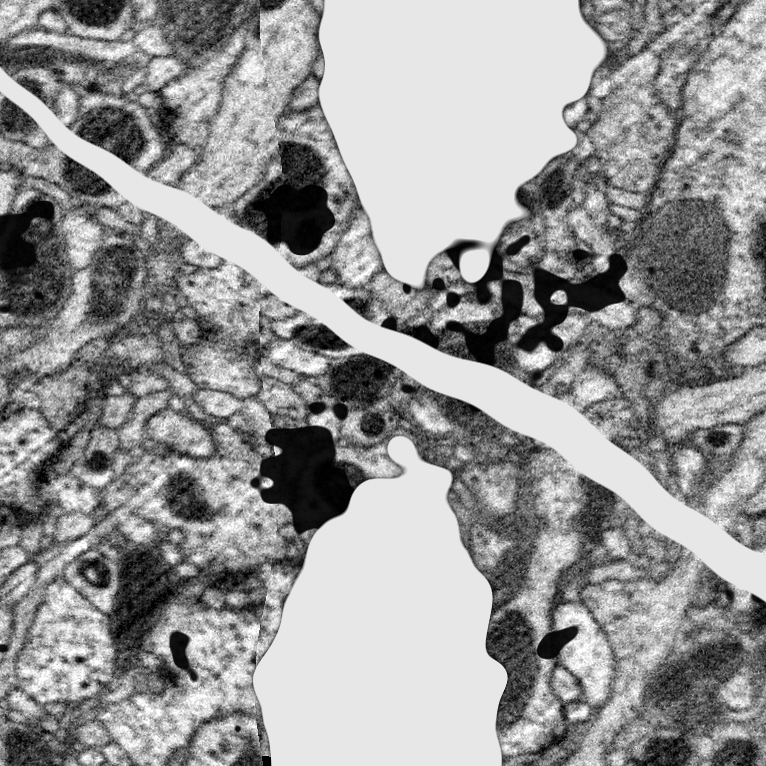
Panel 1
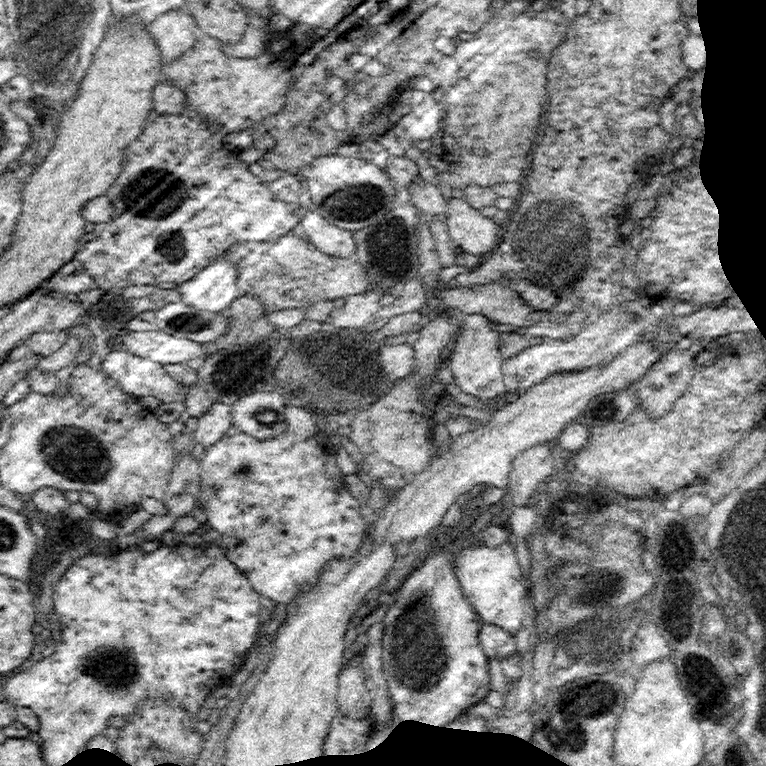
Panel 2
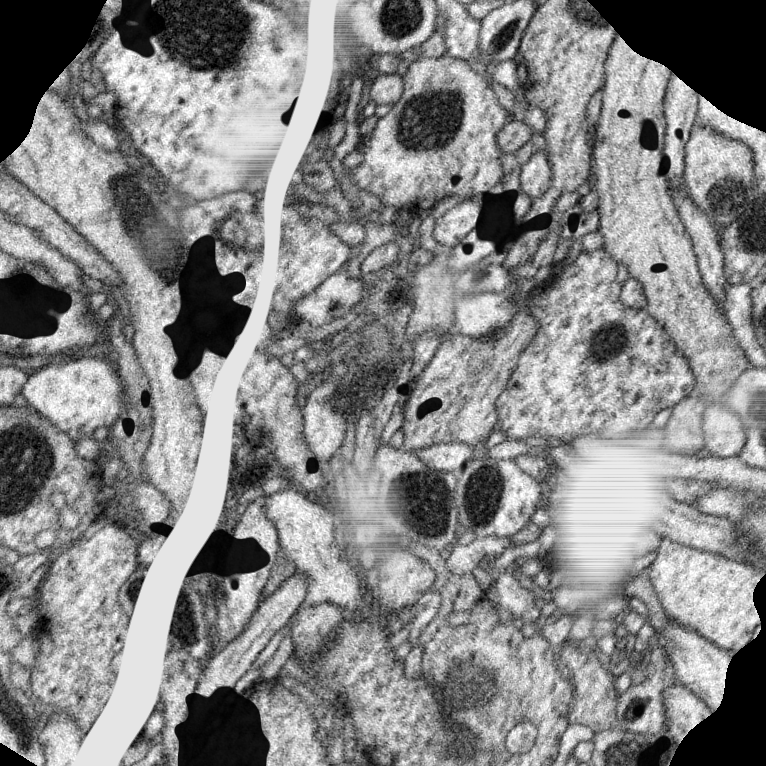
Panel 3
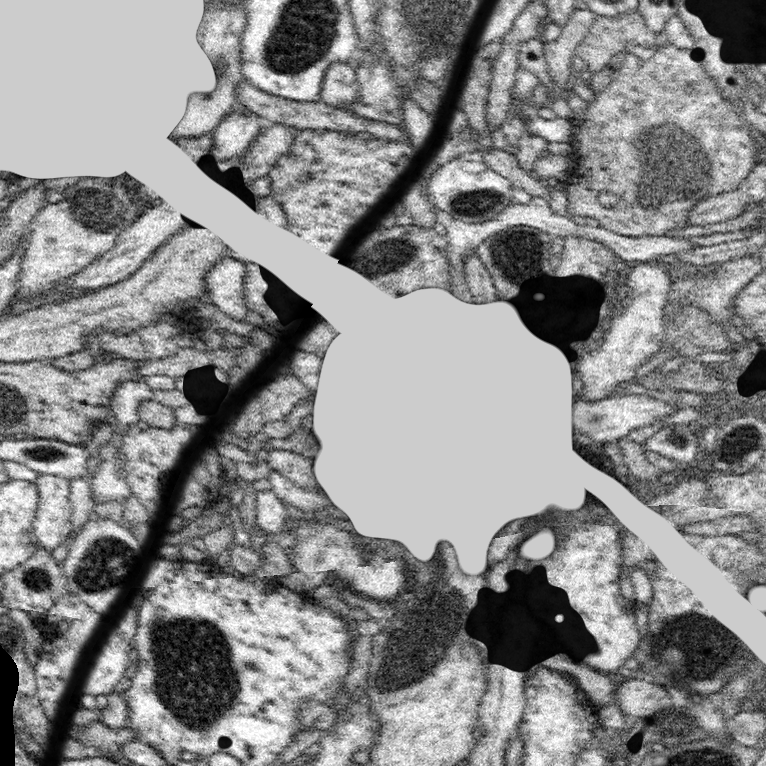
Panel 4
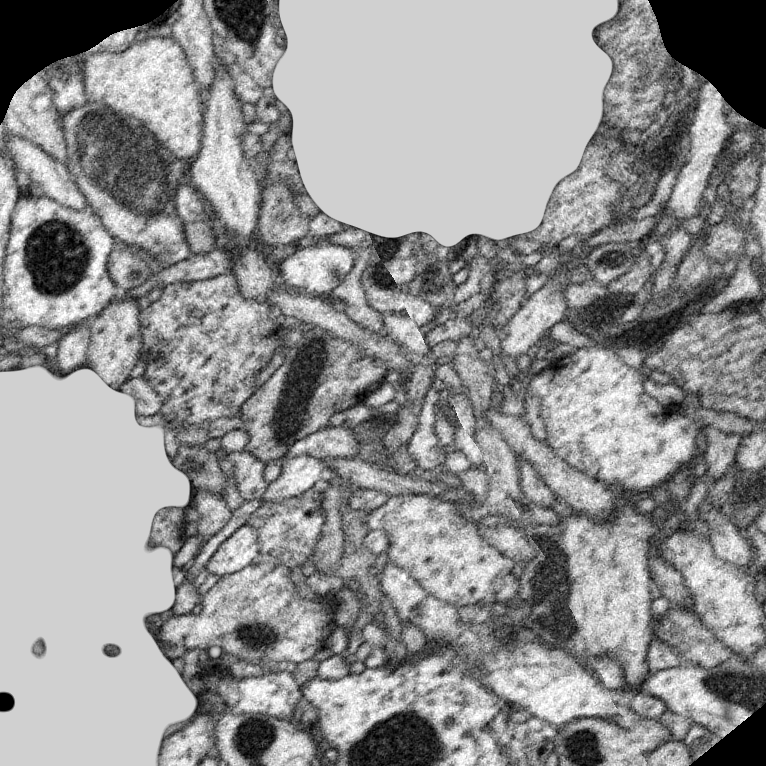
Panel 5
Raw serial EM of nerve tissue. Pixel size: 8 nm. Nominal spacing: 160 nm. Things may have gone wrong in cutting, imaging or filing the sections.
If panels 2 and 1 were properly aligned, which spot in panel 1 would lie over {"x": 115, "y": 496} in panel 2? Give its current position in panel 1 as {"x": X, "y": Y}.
{"x": 218, "y": 537}

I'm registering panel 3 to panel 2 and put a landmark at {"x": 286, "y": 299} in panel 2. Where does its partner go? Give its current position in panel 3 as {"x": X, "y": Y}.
{"x": 435, "y": 386}

